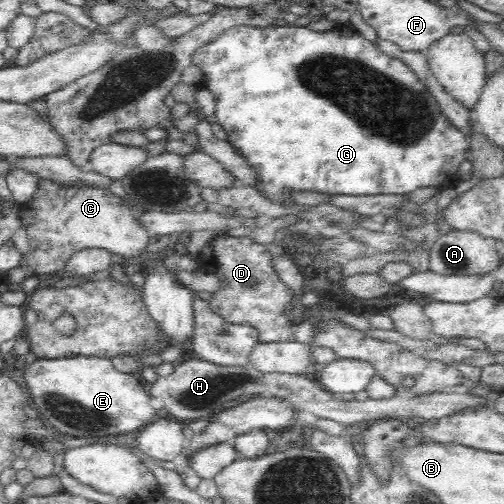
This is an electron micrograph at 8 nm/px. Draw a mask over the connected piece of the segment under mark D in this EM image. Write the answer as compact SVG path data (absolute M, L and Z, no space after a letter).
M218 235L202 246L198 270L220 279L220 288L212 292L211 309L236 324L249 324L259 332L259 342L292 342L294 326L286 315L293 293L278 277L273 258L262 245L252 239Z

